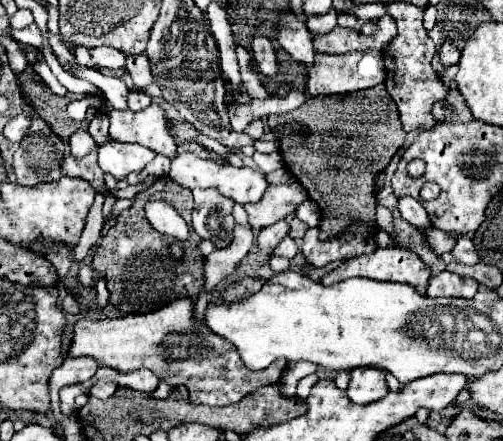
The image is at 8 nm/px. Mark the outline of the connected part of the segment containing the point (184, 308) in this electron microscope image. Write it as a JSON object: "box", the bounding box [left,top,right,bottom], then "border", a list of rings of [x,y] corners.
{"box":[69,298,287,406],"border":[[[179,298],[149,314],[129,314],[115,320],[81,318],[75,324],[69,358],[91,356],[97,362],[121,372],[149,368],[161,380],[169,378],[171,388],[185,386],[193,402],[209,406],[235,404],[255,388],[279,382],[287,360],[275,360],[259,372],[247,370],[241,364],[237,348],[229,340],[217,336],[203,322],[195,320],[193,306],[193,298]]]}

